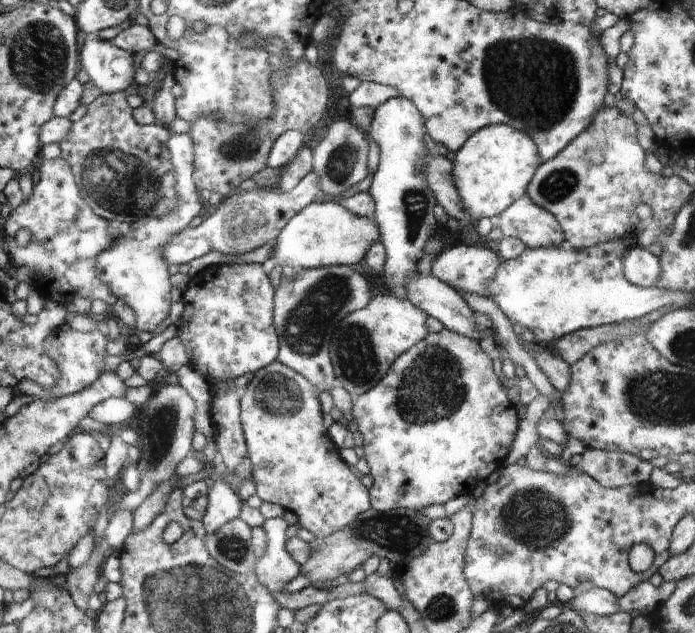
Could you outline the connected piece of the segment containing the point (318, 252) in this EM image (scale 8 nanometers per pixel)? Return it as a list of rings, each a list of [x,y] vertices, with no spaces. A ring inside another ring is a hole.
[[[337,200],[310,203],[295,214],[277,234],[276,246],[267,268],[290,263],[297,271],[326,265],[362,263],[368,249],[380,238],[374,218],[359,217],[344,208]]]

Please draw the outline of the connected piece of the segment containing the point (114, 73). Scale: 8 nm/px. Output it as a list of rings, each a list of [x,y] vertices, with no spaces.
[[[97,34],[88,35],[79,54],[79,66],[88,73],[89,80],[103,93],[125,91],[134,79],[138,58],[132,53],[118,48],[110,39],[101,39]]]

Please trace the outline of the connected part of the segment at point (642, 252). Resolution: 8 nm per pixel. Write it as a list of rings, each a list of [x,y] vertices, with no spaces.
[[[637,244],[630,247],[622,257],[623,273],[628,282],[639,287],[658,287],[661,277],[659,257],[651,253],[648,248]]]

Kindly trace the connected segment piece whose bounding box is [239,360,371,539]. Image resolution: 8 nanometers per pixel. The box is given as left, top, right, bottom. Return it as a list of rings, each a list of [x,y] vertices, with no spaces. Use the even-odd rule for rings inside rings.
[[[276,360],[250,377],[239,403],[256,494],[263,502],[274,503],[294,512],[301,528],[306,528],[318,539],[323,539],[334,531],[360,521],[363,514],[371,509],[371,504],[369,489],[360,481],[361,475],[342,460],[340,448],[330,439],[322,423],[320,395],[321,390],[307,378]]]

